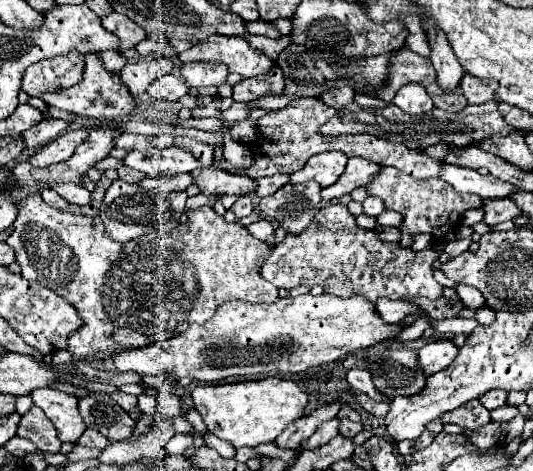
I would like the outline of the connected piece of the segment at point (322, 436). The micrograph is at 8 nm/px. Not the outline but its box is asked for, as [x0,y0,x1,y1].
[299,419,339,451]

